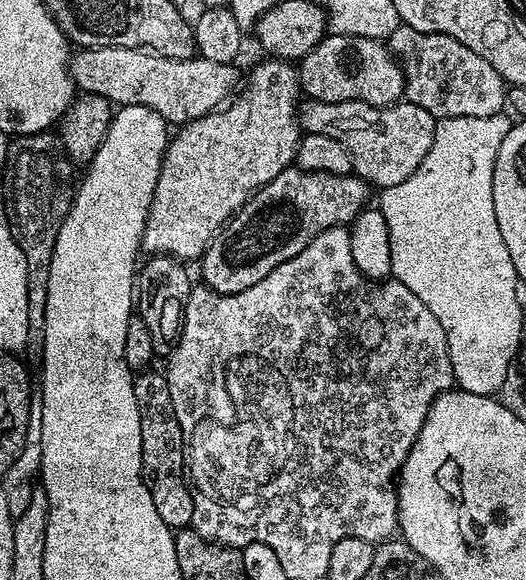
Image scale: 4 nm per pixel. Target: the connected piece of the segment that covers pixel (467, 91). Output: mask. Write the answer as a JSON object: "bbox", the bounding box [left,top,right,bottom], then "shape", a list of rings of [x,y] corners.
{"bbox":[388,24,507,120],"shape":[[[402,24],[388,37],[388,47],[406,79],[405,99],[428,110],[438,120],[444,118],[484,118],[503,111],[507,83],[480,54],[468,50],[448,34],[421,32]]]}

